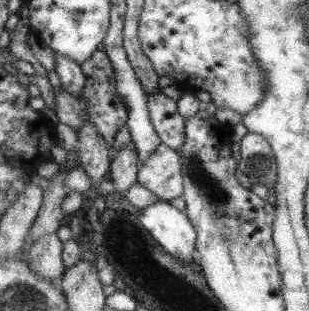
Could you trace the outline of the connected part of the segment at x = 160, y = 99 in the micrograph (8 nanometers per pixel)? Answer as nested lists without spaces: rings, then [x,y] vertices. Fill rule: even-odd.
[[[162,90],[148,93],[150,119],[161,143],[179,151],[185,142],[185,123],[177,110],[177,101],[168,98]]]

